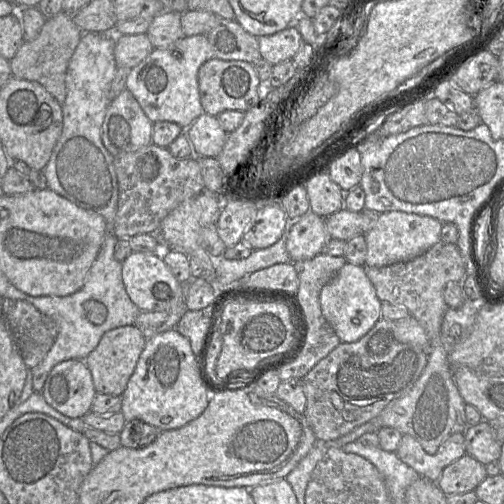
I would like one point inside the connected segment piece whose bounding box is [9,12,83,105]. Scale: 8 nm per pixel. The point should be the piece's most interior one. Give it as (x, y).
(44, 60)

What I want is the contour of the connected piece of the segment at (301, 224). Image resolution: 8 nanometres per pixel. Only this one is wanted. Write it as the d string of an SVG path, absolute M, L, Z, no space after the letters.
M311 210L300 218L292 220L294 220L294 223L289 231L286 242L291 262L304 261L315 257L322 252L327 242L333 239L330 238L327 232L325 218L315 214Z

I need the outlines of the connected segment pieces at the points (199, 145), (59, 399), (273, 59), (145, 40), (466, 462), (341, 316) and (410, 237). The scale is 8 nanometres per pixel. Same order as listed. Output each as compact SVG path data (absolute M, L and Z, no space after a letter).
M202 113L186 130L194 156L216 158L222 151L227 132L216 116Z
M69 359L52 368L41 393L58 412L70 418L82 418L91 411L96 389L86 363Z
M293 25L272 35L257 37L257 40L261 57L273 65L292 60L304 42Z
M147 34L118 35L114 58L117 67L133 68L154 50Z
M464 454L443 469L437 484L446 496L462 494L475 491L487 476L483 463L469 454Z
M347 262L320 292L323 316L332 326L341 342L356 342L381 318L381 300L368 278L365 267Z
M391 211L380 214L376 225L365 234L367 243L367 267L384 267L400 262L411 261L441 241L443 223L436 218Z

